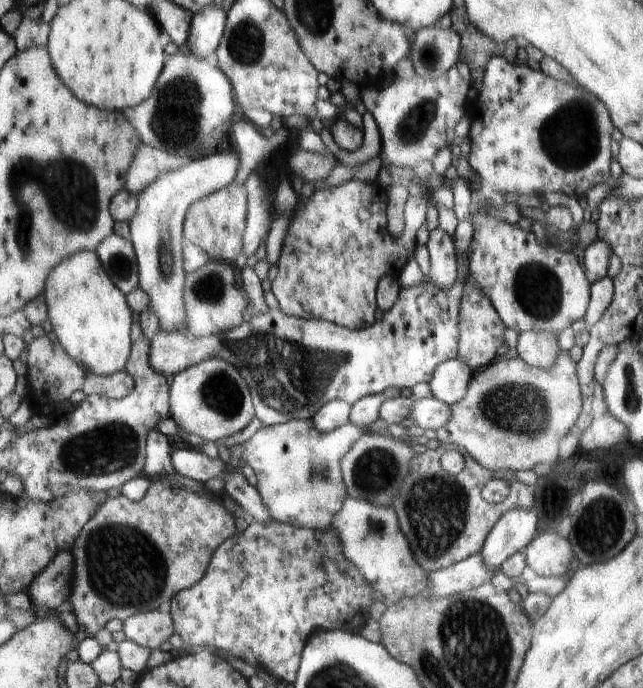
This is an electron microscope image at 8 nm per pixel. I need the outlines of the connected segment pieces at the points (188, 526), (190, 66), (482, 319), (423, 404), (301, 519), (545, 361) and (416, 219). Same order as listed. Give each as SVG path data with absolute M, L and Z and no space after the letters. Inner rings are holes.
M160 477L152 479L150 488L146 491L146 494L142 497L142 500L133 501L126 498L124 495L108 498L95 510L94 516L91 520L84 525L84 530L80 533L80 538L76 541L72 552L75 556L75 569L74 569L74 582L72 583L73 589L70 598L70 602L73 606L73 610L77 616L80 629L84 629L88 632L90 637L94 637L100 629L104 628L107 622L110 622L113 618L119 618L120 620L126 620L134 613L150 612L158 609L160 604L168 602L171 598L174 598L181 590L194 586L196 582L202 580L204 572L206 572L206 566L210 562L210 556L214 556L214 550L218 550L219 546L223 544L227 538L234 537L236 532L236 526L234 526L234 518L228 514L228 510L222 506L221 500L216 500L216 497L221 497L221 494L214 493L208 490L208 493L212 493L213 497L202 496L202 494L196 494L187 492L185 488L177 485L176 483L170 483L166 477Z
M180 50L170 55L156 90L144 104L126 110L127 121L140 134L142 144L150 145L176 156L190 156L196 148L202 148L208 134L222 122L228 122L234 114L234 90L231 80L208 64L206 60L184 55Z
M471 277L465 284L465 294L461 303L459 356L475 372L483 371L500 359L500 346L504 346L504 330L508 327L499 317L491 299L483 293Z
M437 398L415 399L410 418L424 430L437 431L451 419L451 408Z
M290 419L279 425L260 428L254 436L241 446L237 467L249 464L257 476L257 491L272 519L292 526L323 531L332 526L336 515L346 498L347 487L343 481L341 459L356 443L360 442L364 429L348 422L328 432L319 431L313 420Z
M529 330L518 333L516 350L530 366L547 369L555 363L561 349L557 334Z
M356 179L344 182L335 187L326 186L320 190L316 198L296 202L291 220L288 238L284 242L284 250L278 258L278 276L272 281L272 292L280 302L284 314L302 319L322 319L346 327L350 330L362 330L375 324L376 316L376 284L384 277L399 278L408 262L412 261L416 240L414 234L420 226L424 226L426 210L430 210L429 198L417 195L409 196L404 208L403 231L392 238L386 230L386 200L378 185L360 182Z

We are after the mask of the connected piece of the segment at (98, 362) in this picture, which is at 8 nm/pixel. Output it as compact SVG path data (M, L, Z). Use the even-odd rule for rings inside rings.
M82 251L61 262L48 279L45 295L50 309L49 325L56 328L66 350L93 375L124 371L130 356L131 307L118 290L95 252ZM54 322L54 324L52 324Z

